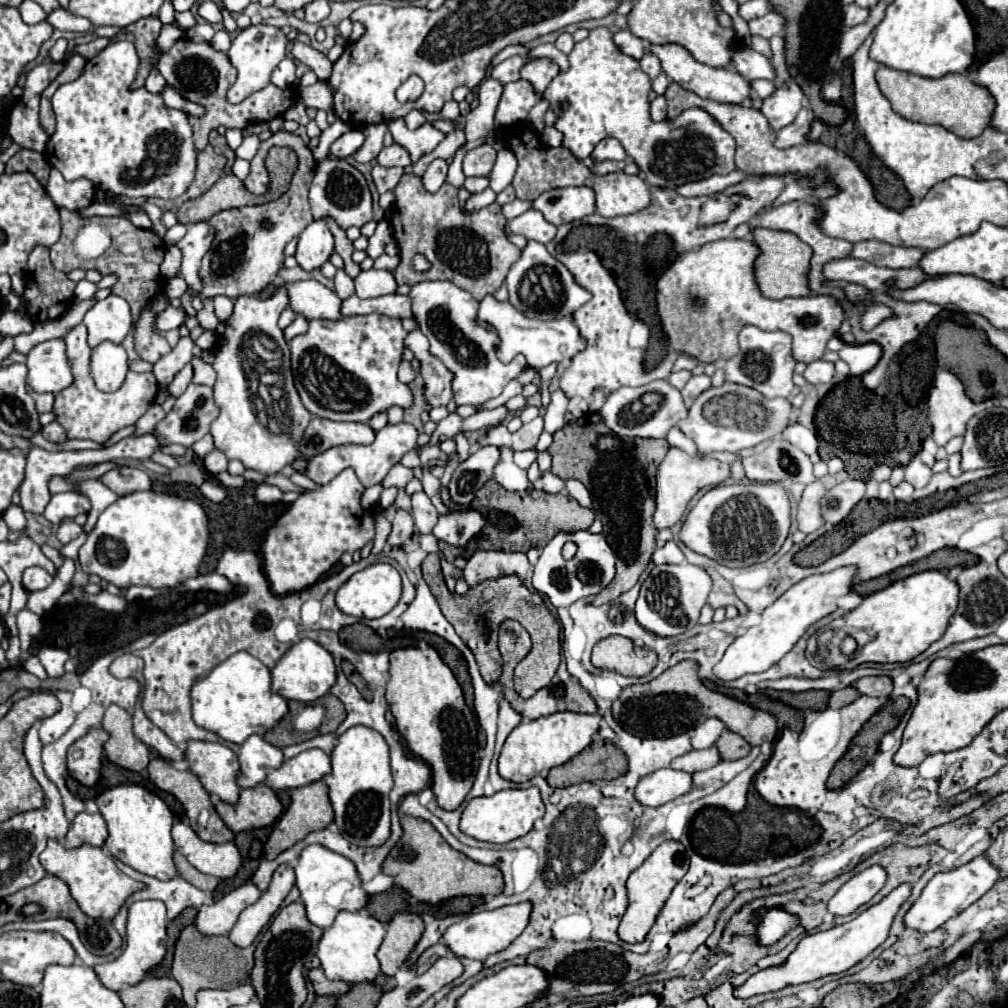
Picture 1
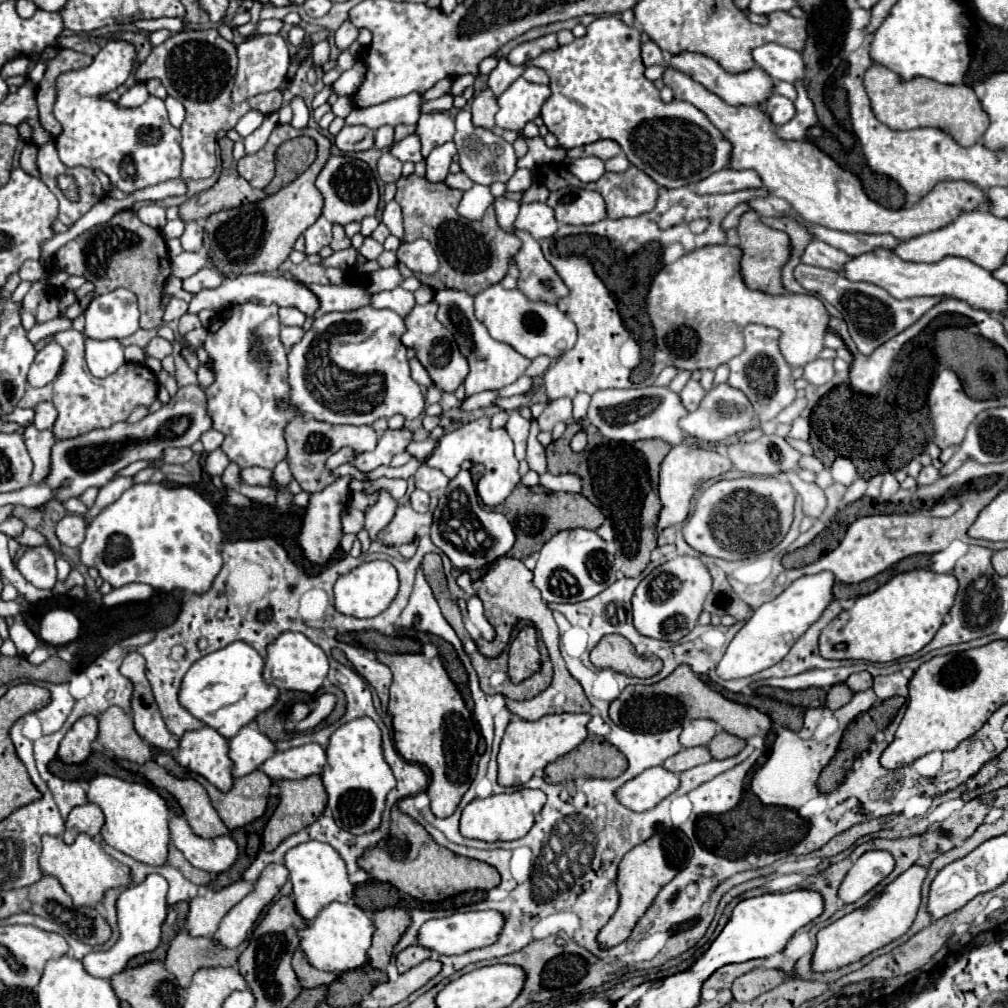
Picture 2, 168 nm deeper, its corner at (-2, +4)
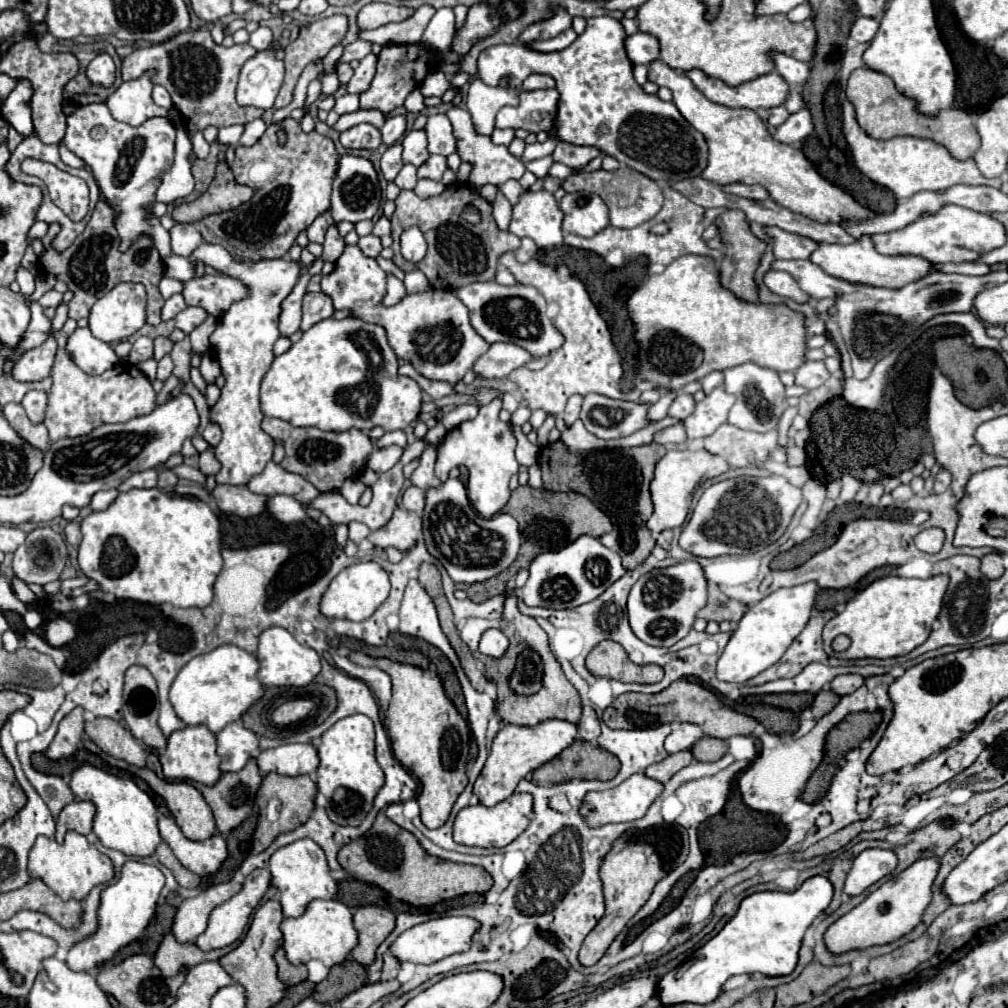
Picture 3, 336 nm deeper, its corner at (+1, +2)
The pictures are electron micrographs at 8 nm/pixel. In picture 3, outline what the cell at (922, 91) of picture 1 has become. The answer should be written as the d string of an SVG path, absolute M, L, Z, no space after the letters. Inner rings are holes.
M859 68L851 74L847 84L847 98L855 104L857 110L857 122L861 128L879 140L887 140L893 136L919 136L919 138L931 138L939 144L943 144L953 158L965 160L971 158L977 148L981 146L981 140L977 136L977 128L971 122L971 116L963 108L947 108L941 110L937 116L925 116L917 112L917 100L901 94L893 80L877 70L871 68Z

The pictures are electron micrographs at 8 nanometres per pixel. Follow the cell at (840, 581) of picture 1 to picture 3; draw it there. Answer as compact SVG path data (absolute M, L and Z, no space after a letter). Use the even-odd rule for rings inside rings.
M811 580L793 588L779 588L755 606L751 606L741 618L737 630L731 634L731 640L717 662L717 678L723 682L747 682L749 678L777 664L789 644L809 622L817 590L817 584L813 584Z

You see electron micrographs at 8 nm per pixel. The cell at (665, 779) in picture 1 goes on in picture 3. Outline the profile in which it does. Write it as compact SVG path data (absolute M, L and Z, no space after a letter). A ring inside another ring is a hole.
M633 774L619 786L605 790L605 792L589 792L585 798L585 804L581 806L581 814L585 816L589 826L603 826L609 822L631 822L639 820L647 814L649 806L661 796L663 784L645 776L645 774Z

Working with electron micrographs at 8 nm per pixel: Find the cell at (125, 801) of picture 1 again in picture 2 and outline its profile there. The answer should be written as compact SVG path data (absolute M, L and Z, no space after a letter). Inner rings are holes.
M100 774L90 780L86 796L88 802L100 806L104 812L106 822L100 834L106 844L150 866L160 866L166 862L170 830L168 830L168 808L166 802L160 798L160 794L156 794L152 788L140 782L126 782L116 776Z

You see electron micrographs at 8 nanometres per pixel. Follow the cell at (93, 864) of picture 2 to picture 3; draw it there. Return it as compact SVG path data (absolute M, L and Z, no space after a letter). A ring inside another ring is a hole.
M67 832L65 842L57 844L53 838L39 836L29 852L29 874L31 878L41 878L55 894L63 900L85 900L97 884L107 884L115 876L113 862L101 854L93 844L87 842L83 834Z

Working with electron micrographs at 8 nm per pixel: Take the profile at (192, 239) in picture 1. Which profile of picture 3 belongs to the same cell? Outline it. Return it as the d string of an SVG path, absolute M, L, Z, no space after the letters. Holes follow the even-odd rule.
M175 224L169 234L173 252L193 252L201 244L201 234L195 224Z

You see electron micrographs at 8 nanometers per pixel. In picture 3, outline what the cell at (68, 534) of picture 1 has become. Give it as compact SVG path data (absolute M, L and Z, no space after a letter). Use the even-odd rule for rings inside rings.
M67 522L65 526L65 538L71 546L79 546L81 542L81 530L79 530L79 524L77 522Z

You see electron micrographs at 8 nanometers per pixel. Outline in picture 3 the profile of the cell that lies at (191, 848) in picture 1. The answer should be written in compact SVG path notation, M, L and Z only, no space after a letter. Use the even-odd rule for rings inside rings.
M163 816L159 820L159 832L161 838L169 844L177 860L191 872L199 876L215 874L223 860L227 858L227 844L225 840L215 834L203 842L193 842L183 836L181 828L175 824L171 816Z

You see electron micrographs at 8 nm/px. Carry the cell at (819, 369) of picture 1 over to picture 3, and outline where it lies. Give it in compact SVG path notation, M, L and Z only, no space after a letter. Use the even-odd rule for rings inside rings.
M807 360L795 372L795 384L805 386L807 390L819 388L827 380L829 380L829 372L827 372L823 362L811 362L811 360Z

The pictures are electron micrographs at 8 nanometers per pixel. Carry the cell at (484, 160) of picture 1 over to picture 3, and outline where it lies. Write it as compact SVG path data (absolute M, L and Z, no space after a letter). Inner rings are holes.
M451 106L447 112L447 118L451 120L453 126L453 134L457 136L457 154L461 156L463 162L469 162L473 166L469 182L473 186L485 186L485 184L493 184L493 186L501 186L507 180L515 178L519 180L525 172L525 166L521 160L513 158L507 150L507 146L497 146L491 142L491 136L477 136L475 128L473 128L473 120L469 116L469 112L465 108L459 106Z

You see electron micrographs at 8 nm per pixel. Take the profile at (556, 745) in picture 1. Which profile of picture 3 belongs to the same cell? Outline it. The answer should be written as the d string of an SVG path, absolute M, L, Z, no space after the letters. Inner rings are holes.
M545 720L537 726L517 726L517 724L503 724L499 734L493 740L493 748L475 782L475 794L479 794L481 804L495 806L497 802L509 798L517 784L531 774L541 764L547 764L555 756L559 756L567 746L573 744L577 736L577 726L567 720Z

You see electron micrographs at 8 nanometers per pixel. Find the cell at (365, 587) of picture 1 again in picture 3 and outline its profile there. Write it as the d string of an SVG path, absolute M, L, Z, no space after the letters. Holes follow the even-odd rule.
M357 562L345 568L343 572L339 572L331 580L321 600L321 612L327 618L347 618L353 622L361 622L373 616L373 612L387 600L389 592L391 592L391 584L389 584L387 572L377 562Z

